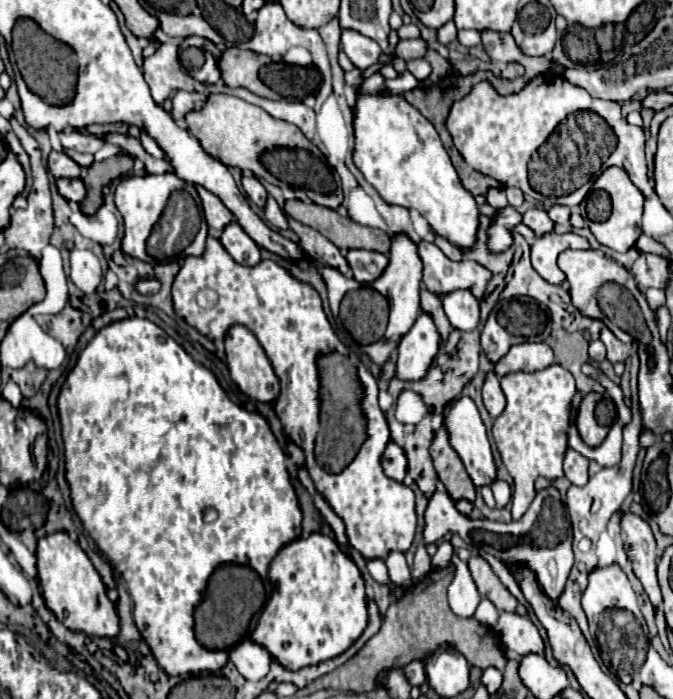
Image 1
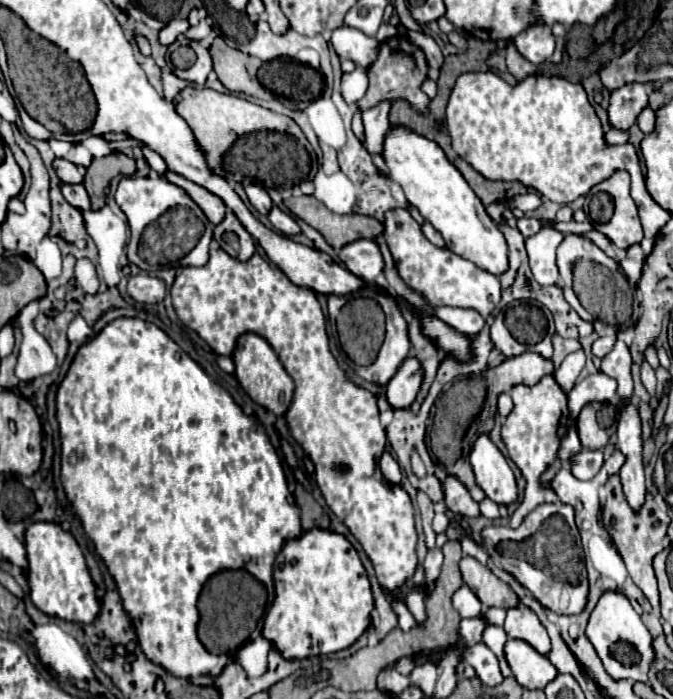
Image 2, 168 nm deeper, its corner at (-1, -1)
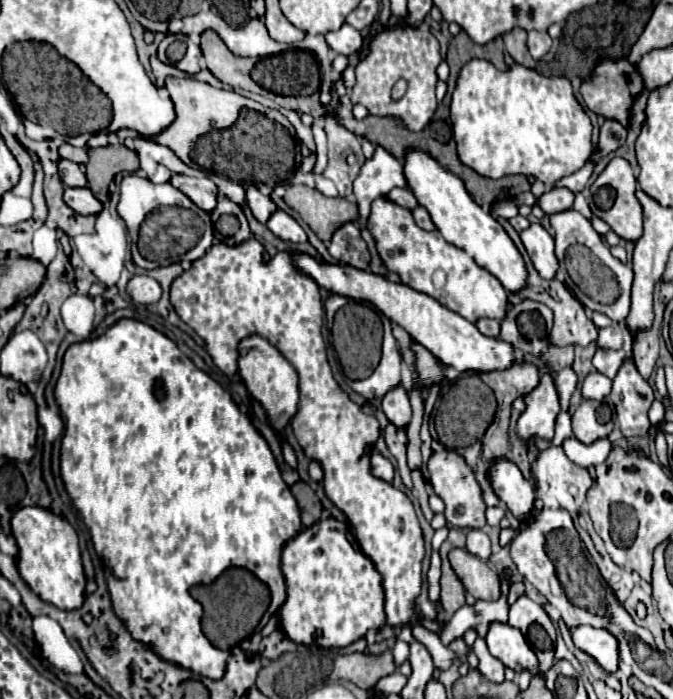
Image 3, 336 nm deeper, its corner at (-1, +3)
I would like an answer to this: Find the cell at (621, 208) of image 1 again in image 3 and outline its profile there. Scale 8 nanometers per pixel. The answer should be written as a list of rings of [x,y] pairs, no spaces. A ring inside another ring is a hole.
[[[621,157],[611,159],[591,187],[611,187],[615,191],[613,207],[595,211],[595,215],[601,217],[619,237],[637,241],[643,235],[643,209],[635,197],[637,179],[631,165]]]

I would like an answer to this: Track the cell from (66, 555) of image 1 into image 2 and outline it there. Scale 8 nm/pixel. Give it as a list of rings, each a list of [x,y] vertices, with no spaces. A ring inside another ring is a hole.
[[[31,523],[25,533],[25,547],[27,547],[27,559],[29,559],[29,589],[31,589],[31,601],[35,603],[37,609],[51,617],[59,617],[65,621],[81,623],[81,625],[91,625],[99,619],[101,605],[95,595],[95,583],[87,571],[85,557],[73,539],[71,533],[63,531],[57,523]]]

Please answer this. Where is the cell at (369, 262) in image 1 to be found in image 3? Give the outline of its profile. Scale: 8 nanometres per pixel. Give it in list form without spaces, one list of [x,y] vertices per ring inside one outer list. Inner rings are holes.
[[[355,223],[341,225],[333,233],[333,237],[327,245],[327,251],[339,263],[347,263],[351,267],[365,269],[365,271],[369,269],[369,251],[367,251],[367,245],[361,239],[361,233]]]

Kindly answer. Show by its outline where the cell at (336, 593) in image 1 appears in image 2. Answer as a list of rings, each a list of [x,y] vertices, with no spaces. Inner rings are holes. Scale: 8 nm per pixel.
[[[311,529],[301,537],[287,541],[275,559],[273,579],[275,599],[265,615],[263,637],[269,639],[285,659],[307,659],[347,649],[361,637],[361,633],[371,623],[373,593],[367,579],[367,571],[359,561],[357,551],[343,535],[323,529]]]

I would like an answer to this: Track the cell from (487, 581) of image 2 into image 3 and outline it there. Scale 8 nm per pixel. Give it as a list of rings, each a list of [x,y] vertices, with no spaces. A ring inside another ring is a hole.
[[[453,549],[449,551],[449,563],[467,593],[471,593],[475,599],[493,601],[499,597],[499,575],[485,561],[465,549]]]

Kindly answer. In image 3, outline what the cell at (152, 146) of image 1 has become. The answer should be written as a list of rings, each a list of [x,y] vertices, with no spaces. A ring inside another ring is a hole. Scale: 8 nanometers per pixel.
[[[173,174],[169,181],[175,189],[179,189],[181,193],[185,193],[199,209],[203,211],[211,211],[217,205],[217,187],[211,179],[203,177],[189,177],[189,175]]]

